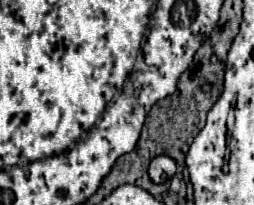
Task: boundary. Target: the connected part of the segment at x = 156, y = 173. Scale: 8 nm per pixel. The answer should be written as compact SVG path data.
M158 155L158 157L154 157L152 161L150 161L150 169L148 169L148 173L150 173L150 179L154 181L154 183L164 183L164 181L168 181L174 173L176 173L176 161L172 159L172 157L168 157L168 155Z

